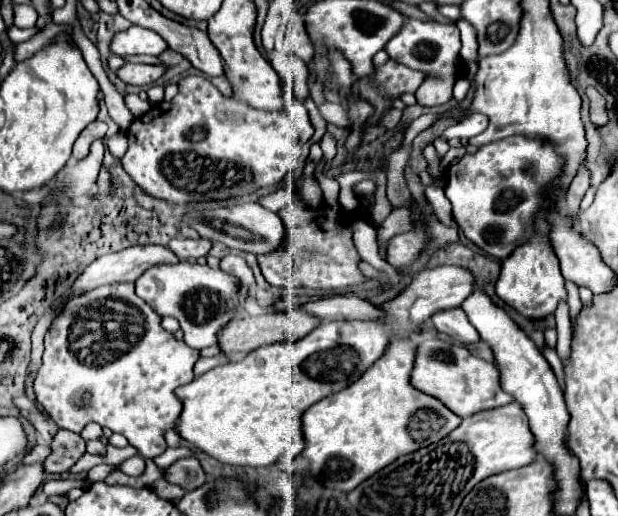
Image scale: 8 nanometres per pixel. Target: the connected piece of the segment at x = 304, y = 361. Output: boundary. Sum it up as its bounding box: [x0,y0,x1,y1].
[175,265,475,467]

